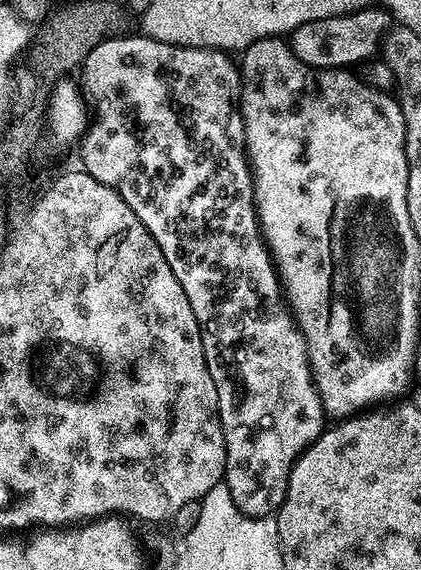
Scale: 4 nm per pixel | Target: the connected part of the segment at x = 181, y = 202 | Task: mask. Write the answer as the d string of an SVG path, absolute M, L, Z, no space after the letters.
M127 33L121 39L109 39L88 53L85 63L80 68L80 75L86 78L85 90L91 100L98 99L98 112L93 112L92 122L87 126L84 140L81 142L81 166L96 181L108 185L140 217L140 221L152 233L156 245L164 253L168 265L172 265L172 273L176 273L176 281L180 281L180 289L184 289L184 297L188 297L188 305L192 305L192 313L196 313L198 328L202 334L204 357L208 361L208 373L212 373L212 385L216 385L218 398L218 420L224 433L226 446L226 473L224 482L236 509L240 513L250 515L254 519L270 517L277 512L286 499L286 485L290 480L290 470L298 456L322 434L324 430L324 412L318 390L314 388L314 377L310 373L308 351L305 336L291 312L284 309L284 295L280 290L280 275L258 225L258 212L254 206L254 176L246 154L246 130L240 110L242 98L242 72L239 64L234 63L229 54L212 47L177 47L171 43L161 43L149 39L144 33Z

